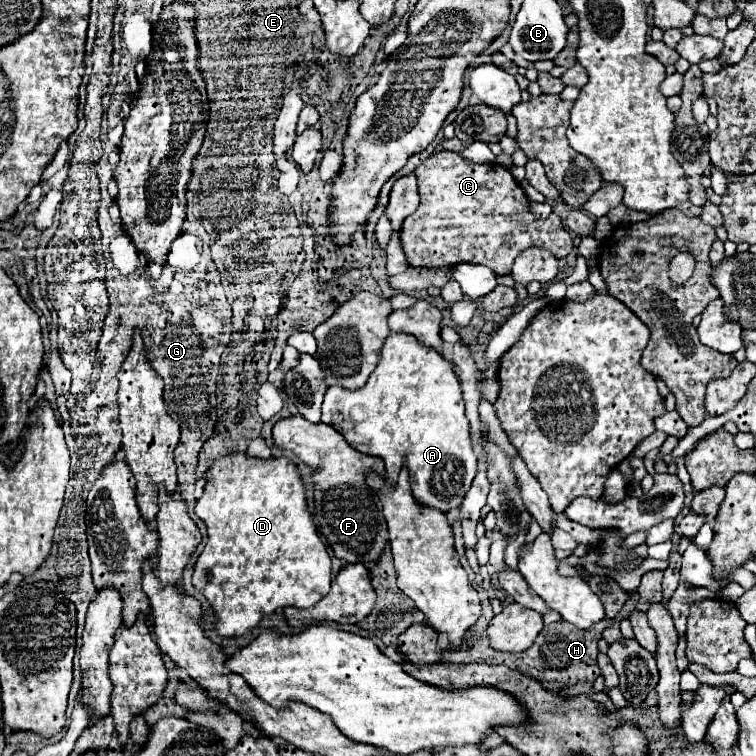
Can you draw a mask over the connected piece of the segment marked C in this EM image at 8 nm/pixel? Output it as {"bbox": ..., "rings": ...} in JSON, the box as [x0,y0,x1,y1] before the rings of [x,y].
{"bbox":[401,152,573,276],"rings":[[[437,152],[421,162],[415,170],[417,190],[421,196],[419,208],[405,218],[401,226],[401,246],[407,256],[409,266],[417,268],[449,268],[461,262],[483,264],[491,268],[497,276],[511,274],[513,260],[527,248],[539,246],[555,254],[555,258],[565,258],[573,250],[573,240],[565,230],[561,218],[551,214],[547,218],[537,218],[529,210],[529,198],[525,196],[519,182],[511,172],[499,164],[475,164],[465,160],[457,152]]]}

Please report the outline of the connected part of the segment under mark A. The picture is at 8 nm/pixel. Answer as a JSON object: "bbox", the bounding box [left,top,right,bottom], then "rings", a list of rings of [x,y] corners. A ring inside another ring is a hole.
{"bbox":[321,334,477,514],"rings":[[[389,334],[385,348],[381,350],[381,362],[363,388],[348,390],[340,386],[329,386],[323,400],[321,422],[341,432],[343,438],[351,446],[355,446],[355,450],[383,458],[387,480],[391,484],[397,482],[397,476],[405,466],[409,470],[413,498],[421,506],[435,508],[443,514],[461,506],[477,474],[477,456],[471,448],[471,432],[469,420],[465,418],[461,382],[449,360],[445,360],[431,348],[419,346],[419,342],[415,342],[415,338],[411,338],[409,334]]]}

